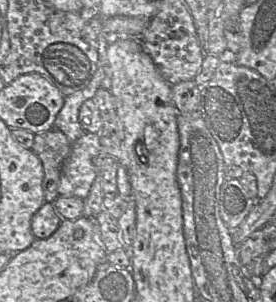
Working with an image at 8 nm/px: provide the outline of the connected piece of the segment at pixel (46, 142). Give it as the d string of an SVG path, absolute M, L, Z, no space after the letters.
M57 128L35 134L31 150L40 159L44 171L43 190L46 202L52 203L59 196L58 187L62 166L68 157L71 144Z

